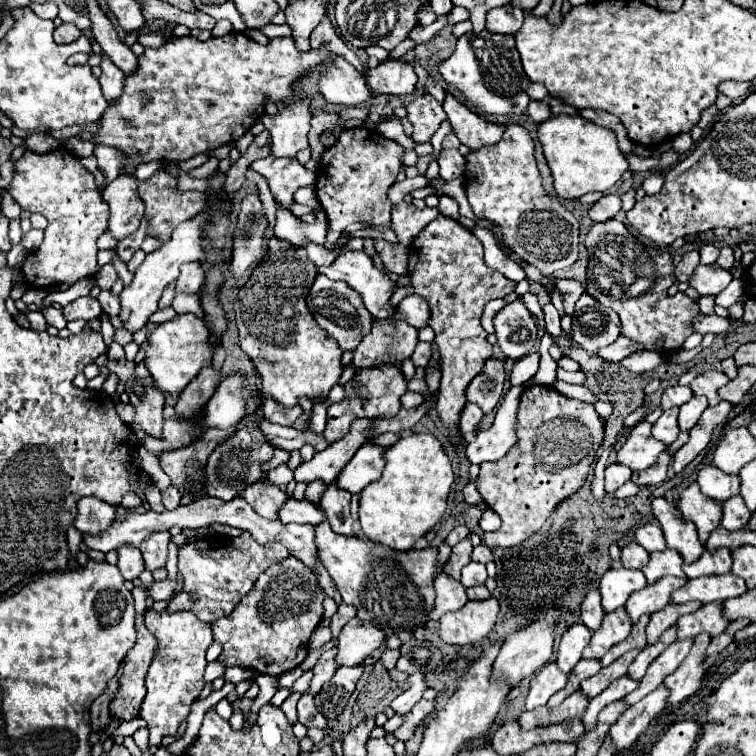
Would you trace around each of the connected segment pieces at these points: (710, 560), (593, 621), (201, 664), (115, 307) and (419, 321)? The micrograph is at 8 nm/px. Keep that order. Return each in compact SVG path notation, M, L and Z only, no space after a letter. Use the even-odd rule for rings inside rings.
M720 548L718 552L710 554L708 550L704 550L704 554L694 562L684 566L684 574L688 578L700 578L700 576L718 576L718 574L726 574L732 568L732 556L728 548Z
M590 590L582 604L580 604L580 618L584 622L584 626L588 626L588 630L596 632L596 628L600 628L602 618L604 618L604 610L600 604L600 592L598 590Z
M154 612L146 614L148 630L158 638L160 652L152 660L146 676L146 698L140 706L140 718L148 722L150 742L160 744L164 736L176 736L180 724L188 718L192 702L204 688L202 676L206 668L206 650L212 644L212 630L206 622L200 622L192 612Z
M102 290L98 296L102 308L106 310L108 316L118 316L120 314L120 300L116 296L112 296L108 290Z
M410 294L398 304L396 316L392 316L390 320L406 320L408 324L416 328L424 328L428 318L430 318L430 310L428 310L426 300L418 294Z

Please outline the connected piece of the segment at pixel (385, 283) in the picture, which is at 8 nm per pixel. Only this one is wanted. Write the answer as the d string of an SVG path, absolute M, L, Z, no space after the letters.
M348 250L330 266L318 266L316 270L326 274L330 280L346 280L362 296L364 306L374 318L384 320L394 314L394 308L388 304L394 282L384 276L364 252Z

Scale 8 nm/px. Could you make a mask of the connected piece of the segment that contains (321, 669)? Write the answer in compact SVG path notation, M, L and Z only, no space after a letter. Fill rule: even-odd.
M334 646L334 648L322 652L320 660L318 660L316 666L312 668L312 670L314 670L314 678L312 678L312 682L310 682L310 692L312 692L312 694L318 694L320 688L334 676L336 668L338 668L338 664L336 664L336 646Z

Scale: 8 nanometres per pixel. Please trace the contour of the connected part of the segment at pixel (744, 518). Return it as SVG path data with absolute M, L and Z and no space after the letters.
M734 496L734 498L726 500L722 504L722 514L724 514L722 516L722 526L726 530L730 530L730 532L744 528L748 524L748 520L750 520L750 512L744 506L742 496Z

